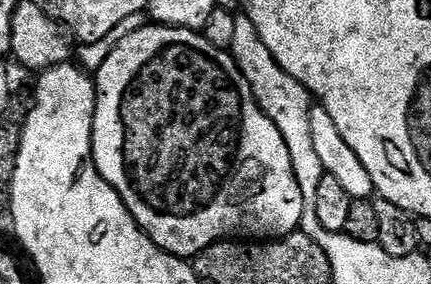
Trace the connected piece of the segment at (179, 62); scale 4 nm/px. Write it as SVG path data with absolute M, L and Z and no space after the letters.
M150 26L143 27L140 31L131 31L128 35L124 34L119 44L102 59L94 76L97 94L95 116L91 126L91 158L95 160L95 167L101 173L103 180L123 198L123 204L138 221L139 228L160 249L171 255L178 255L180 259L190 260L205 248L212 247L214 243L226 240L228 237L250 237L255 241L270 241L300 230L305 206L303 185L295 176L285 137L281 135L277 125L273 125L269 116L260 109L249 81L235 63L234 54L230 50L213 45L207 40L206 34L186 31L183 27Z

